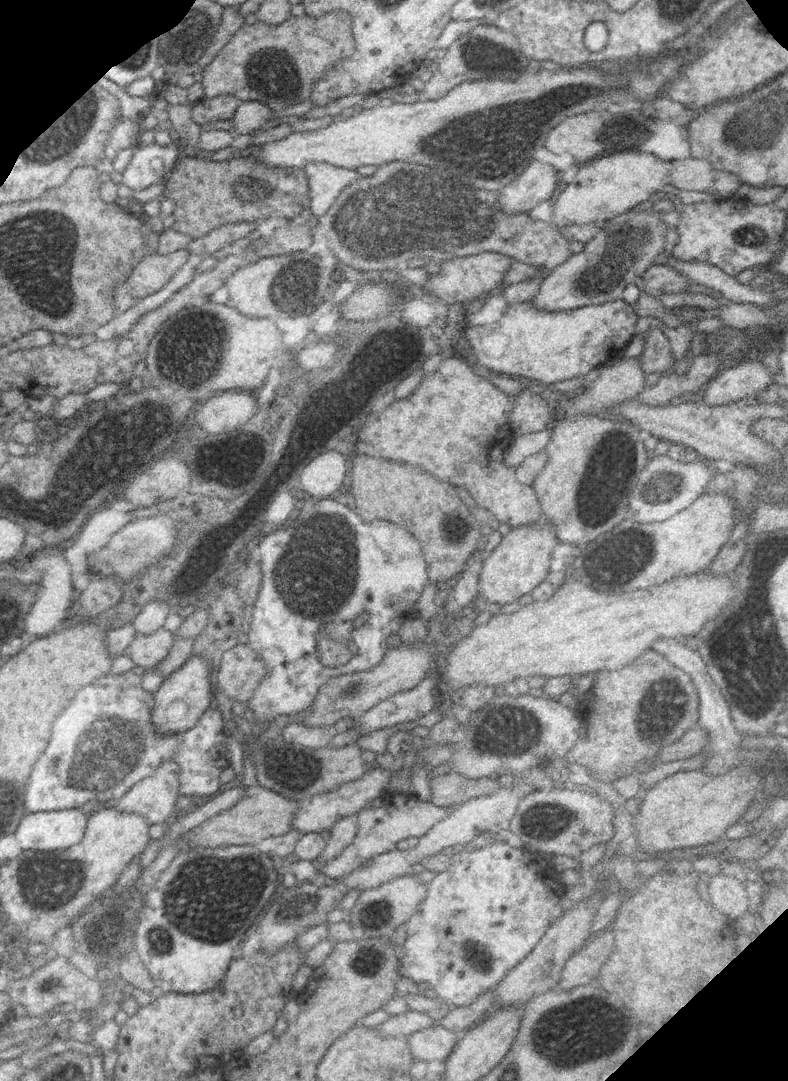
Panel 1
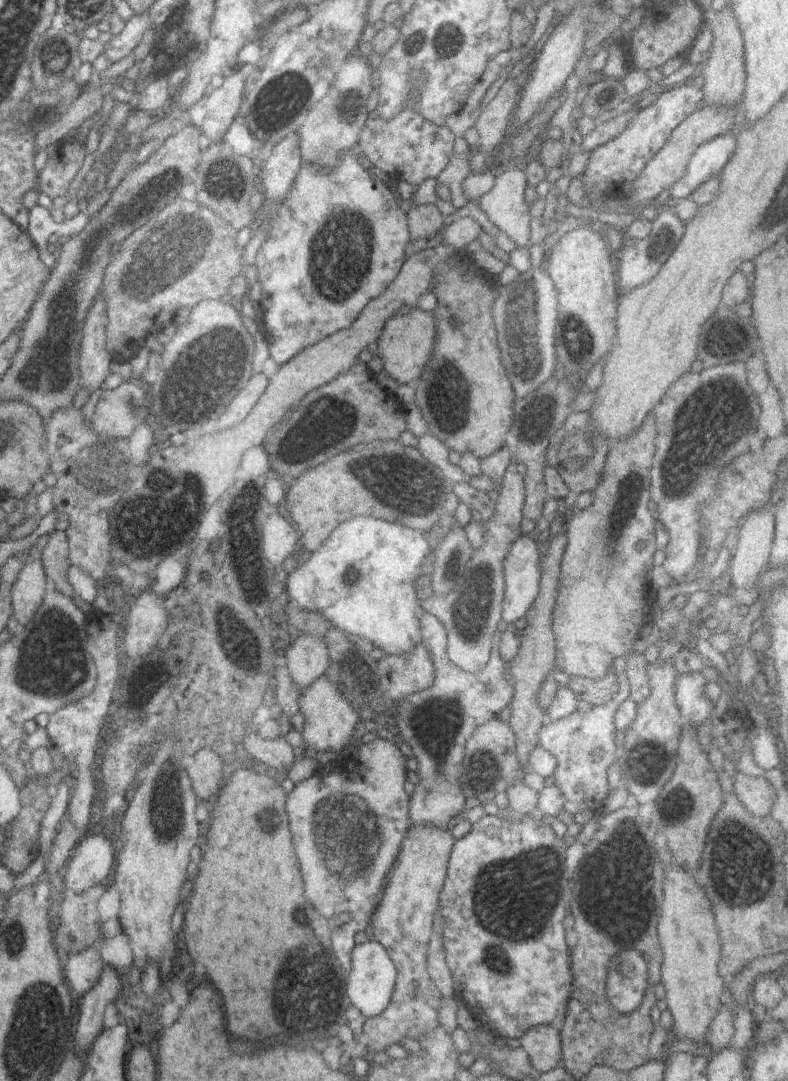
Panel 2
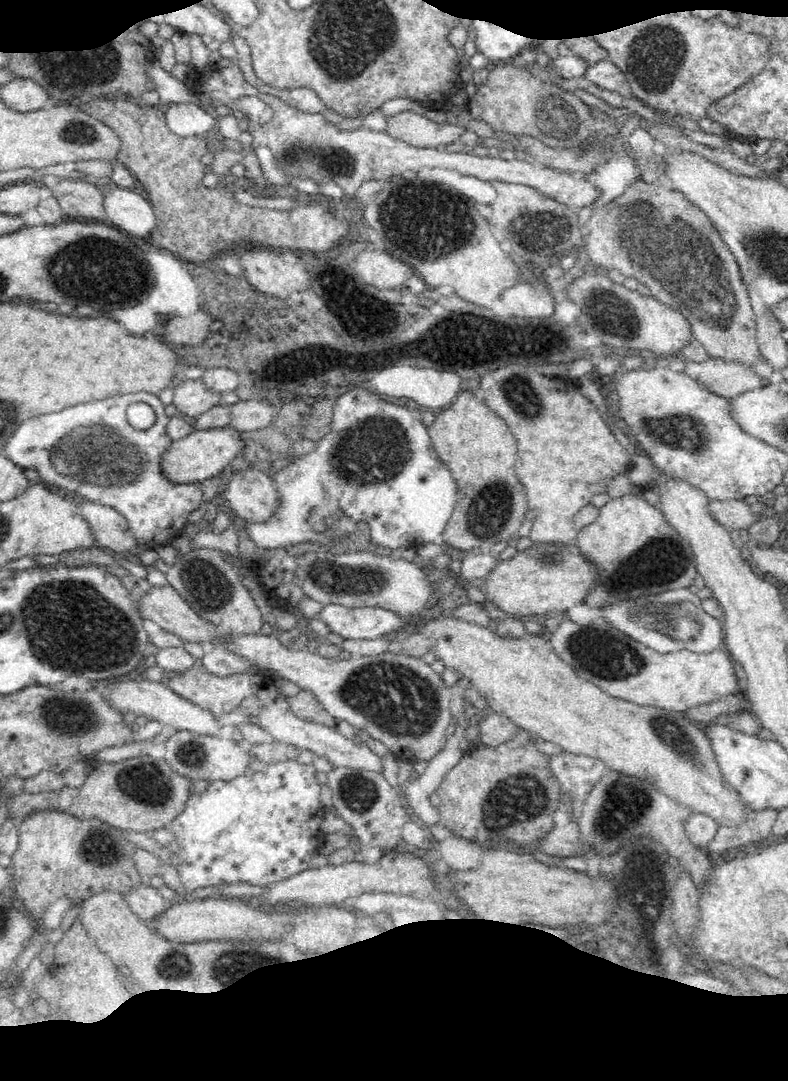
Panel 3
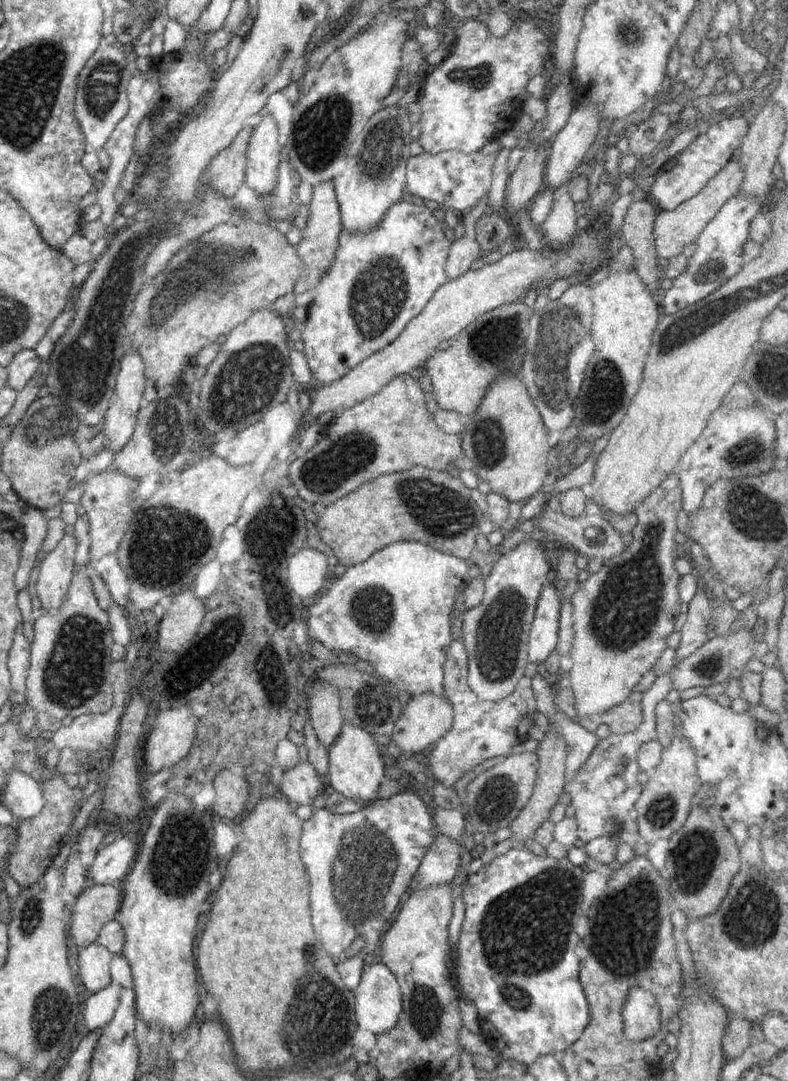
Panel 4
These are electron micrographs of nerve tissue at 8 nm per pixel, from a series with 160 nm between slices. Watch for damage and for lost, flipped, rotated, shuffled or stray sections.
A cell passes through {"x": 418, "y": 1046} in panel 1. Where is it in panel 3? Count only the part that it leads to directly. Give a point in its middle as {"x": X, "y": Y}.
{"x": 146, "y": 902}

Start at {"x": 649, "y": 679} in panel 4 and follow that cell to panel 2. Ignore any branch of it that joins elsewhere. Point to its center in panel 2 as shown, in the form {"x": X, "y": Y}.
{"x": 597, "y": 693}

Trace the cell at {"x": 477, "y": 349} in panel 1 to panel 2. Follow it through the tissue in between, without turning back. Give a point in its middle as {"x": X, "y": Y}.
{"x": 339, "y": 239}

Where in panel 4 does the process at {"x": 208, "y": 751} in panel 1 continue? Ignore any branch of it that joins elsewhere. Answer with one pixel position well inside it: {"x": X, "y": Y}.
{"x": 359, "y": 864}

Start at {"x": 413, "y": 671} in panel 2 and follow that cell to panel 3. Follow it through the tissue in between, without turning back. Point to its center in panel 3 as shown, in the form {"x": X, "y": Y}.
{"x": 253, "y": 497}

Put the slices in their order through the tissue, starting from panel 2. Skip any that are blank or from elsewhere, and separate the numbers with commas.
2, 4, 3, 1

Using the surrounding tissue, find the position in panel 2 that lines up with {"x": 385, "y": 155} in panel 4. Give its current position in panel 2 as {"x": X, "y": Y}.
{"x": 345, "y": 134}

